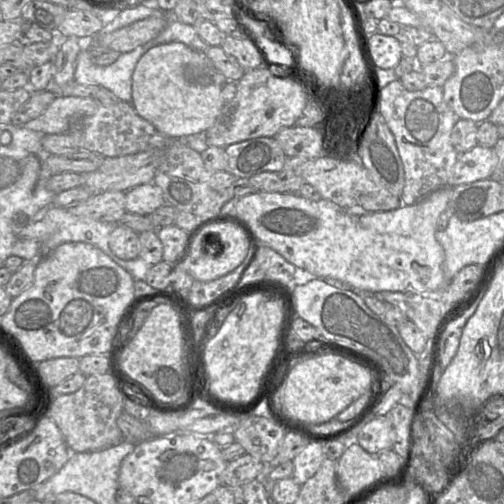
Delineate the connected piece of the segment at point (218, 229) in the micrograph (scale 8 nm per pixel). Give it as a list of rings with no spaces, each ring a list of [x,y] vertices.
[[[219,223],[205,227],[194,238],[189,254],[179,268],[196,281],[208,282],[225,276],[241,265],[249,251],[245,232],[232,223]]]

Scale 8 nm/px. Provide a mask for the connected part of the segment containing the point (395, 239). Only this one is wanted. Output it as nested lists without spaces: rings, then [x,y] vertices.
[[[442,187],[414,205],[401,205],[386,212],[348,213],[332,201],[310,201],[297,194],[257,192],[241,197],[233,214],[251,231],[258,246],[268,246],[296,267],[340,289],[358,292],[440,292],[446,286],[444,251],[435,237],[439,216],[447,210],[452,187]]]

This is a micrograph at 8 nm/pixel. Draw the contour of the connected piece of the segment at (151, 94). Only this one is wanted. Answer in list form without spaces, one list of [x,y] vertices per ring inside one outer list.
[[[180,42],[157,45],[139,59],[132,75],[132,106],[137,114],[151,123],[161,134],[171,139],[205,133],[210,129],[224,107],[221,96],[223,75],[217,71],[203,52]]]

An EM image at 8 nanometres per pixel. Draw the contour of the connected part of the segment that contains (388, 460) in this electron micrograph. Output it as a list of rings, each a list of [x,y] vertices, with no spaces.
[[[357,442],[348,443],[336,470],[338,485],[348,496],[344,502],[383,480],[399,478],[405,464],[402,459],[392,448],[370,454]]]

